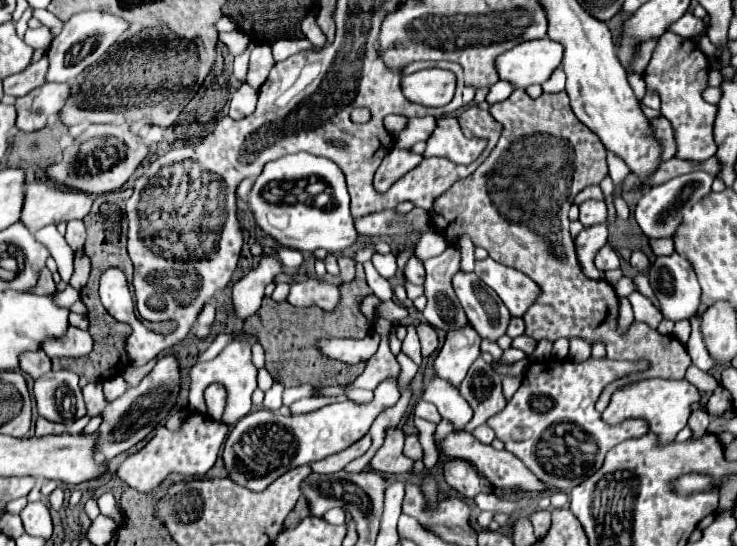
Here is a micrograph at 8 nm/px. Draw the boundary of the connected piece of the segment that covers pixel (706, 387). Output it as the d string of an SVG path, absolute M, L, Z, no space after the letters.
M691 365L691 367L687 369L685 379L687 379L689 383L693 383L699 391L715 391L715 387L717 387L717 381L715 381L709 373L703 373L701 369L697 369L695 365Z

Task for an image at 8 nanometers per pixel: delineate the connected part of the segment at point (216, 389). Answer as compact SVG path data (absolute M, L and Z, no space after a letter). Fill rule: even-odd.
M211 385L207 391L205 391L205 401L207 401L207 415L217 421L217 423L223 423L221 421L221 415L223 415L223 409L225 409L225 387L221 385Z

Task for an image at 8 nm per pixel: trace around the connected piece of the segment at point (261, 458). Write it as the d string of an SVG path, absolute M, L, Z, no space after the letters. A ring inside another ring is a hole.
M383 381L375 389L375 397L371 403L357 405L353 409L353 401L341 401L319 409L317 413L307 415L281 415L273 411L255 411L245 415L229 433L225 443L223 459L229 471L229 477L247 489L261 491L271 485L279 475L285 471L307 465L311 461L325 459L333 453L339 453L359 441L363 435L369 433L369 427L377 419L379 413L393 407L399 401L399 391L393 381Z

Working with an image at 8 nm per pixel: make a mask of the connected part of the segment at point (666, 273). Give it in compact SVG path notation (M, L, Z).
M681 255L655 257L649 267L649 283L661 305L663 319L677 323L681 319L691 319L697 313L701 287L689 261Z

